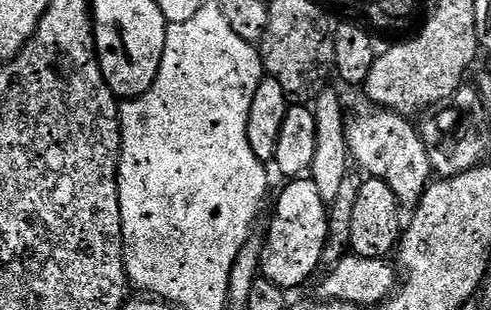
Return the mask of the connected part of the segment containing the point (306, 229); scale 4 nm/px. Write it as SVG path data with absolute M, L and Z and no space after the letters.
M301 176L287 185L276 202L276 215L268 226L268 242L266 238L260 261L263 277L292 292L295 286L302 285L312 273L320 270L320 257L328 234L329 207L322 196L318 196L318 184L314 184L311 177Z

